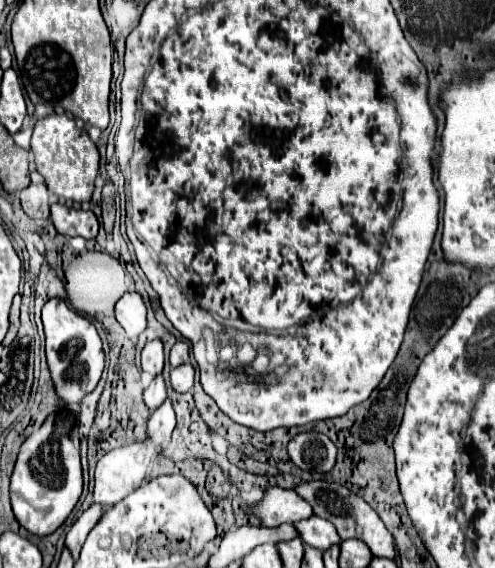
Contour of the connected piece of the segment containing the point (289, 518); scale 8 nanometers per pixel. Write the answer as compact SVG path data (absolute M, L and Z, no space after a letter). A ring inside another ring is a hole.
M270 487L264 499L250 507L250 513L254 513L266 527L278 527L282 523L302 521L314 515L310 503L306 503L304 497L298 497L298 493L294 493L292 489L280 489L280 487Z

